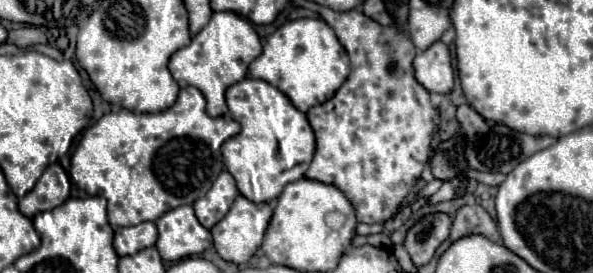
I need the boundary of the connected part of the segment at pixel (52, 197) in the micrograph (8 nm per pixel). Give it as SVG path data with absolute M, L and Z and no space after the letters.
M58 163L47 167L35 188L27 192L19 202L19 212L33 218L37 212L53 210L70 196L71 181L66 170Z

